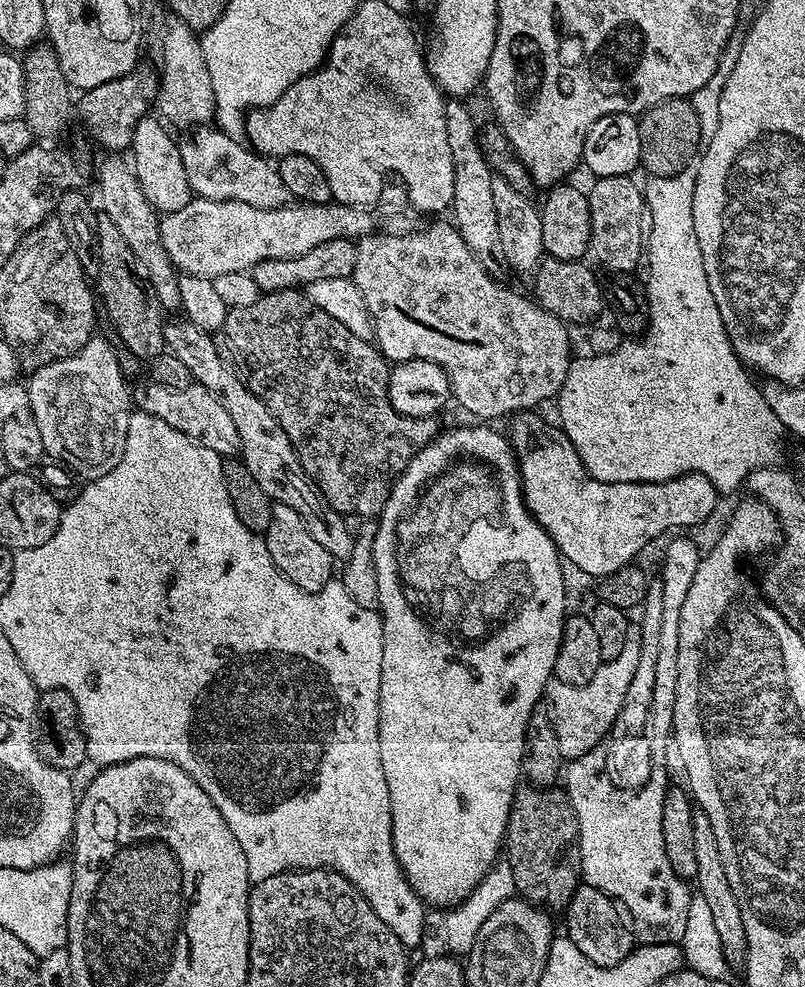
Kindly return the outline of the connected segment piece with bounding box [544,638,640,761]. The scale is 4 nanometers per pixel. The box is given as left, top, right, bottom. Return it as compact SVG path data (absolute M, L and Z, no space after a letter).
M628 639L623 646L622 654L611 661L601 663L596 669L594 678L586 682L586 686L566 686L555 678L549 679L544 692L548 695L546 701L550 709L552 724L556 728L558 750L565 761L576 760L587 754L591 748L596 748L604 740L604 735L611 733L615 719L625 701L626 690L638 666L640 645L635 639Z

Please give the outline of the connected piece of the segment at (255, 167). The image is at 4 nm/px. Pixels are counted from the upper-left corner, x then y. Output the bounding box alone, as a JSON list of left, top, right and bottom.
[180,126,291,209]

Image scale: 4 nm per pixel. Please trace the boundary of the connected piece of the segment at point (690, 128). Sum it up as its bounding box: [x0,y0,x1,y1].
[639,98,702,177]

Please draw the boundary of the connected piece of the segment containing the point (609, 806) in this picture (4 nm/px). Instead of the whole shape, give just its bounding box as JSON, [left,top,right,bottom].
[566,778,690,945]

